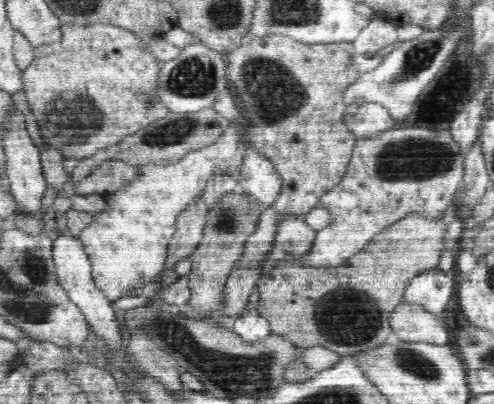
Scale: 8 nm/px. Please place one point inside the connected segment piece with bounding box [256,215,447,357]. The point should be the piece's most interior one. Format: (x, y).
(344, 308)

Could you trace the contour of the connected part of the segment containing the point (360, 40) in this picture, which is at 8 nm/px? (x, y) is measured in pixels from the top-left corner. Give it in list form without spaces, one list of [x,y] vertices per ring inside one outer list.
[[[371,18],[368,26],[363,28],[353,40],[353,45],[356,53],[374,56],[378,50],[396,42],[398,42],[398,35],[395,23],[391,20]]]

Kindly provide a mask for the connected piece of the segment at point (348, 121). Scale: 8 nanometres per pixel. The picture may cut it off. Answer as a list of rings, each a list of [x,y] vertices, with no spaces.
[[[363,102],[352,115],[344,112],[343,122],[357,139],[369,139],[370,136],[390,130],[396,124],[387,110],[376,102]]]

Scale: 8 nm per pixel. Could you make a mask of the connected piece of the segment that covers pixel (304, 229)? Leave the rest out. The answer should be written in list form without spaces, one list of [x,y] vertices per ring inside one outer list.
[[[288,213],[279,218],[273,244],[284,253],[306,254],[314,239],[315,230],[304,218]]]

